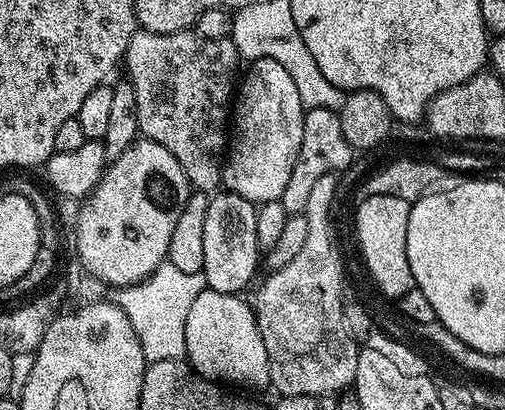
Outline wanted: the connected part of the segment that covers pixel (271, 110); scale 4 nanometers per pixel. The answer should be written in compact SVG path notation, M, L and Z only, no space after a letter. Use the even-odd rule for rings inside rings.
M258 59L249 67L252 68L245 79L243 76L230 111L230 142L226 147L223 186L238 193L238 197L246 197L246 201L257 205L275 203L282 197L286 184L290 182L290 172L294 170L294 161L302 145L302 125L306 109L298 97L298 88L290 78L290 73L286 73L286 69L278 65L278 61Z

